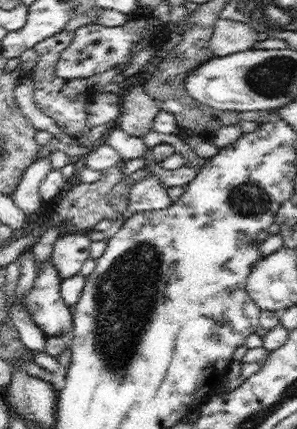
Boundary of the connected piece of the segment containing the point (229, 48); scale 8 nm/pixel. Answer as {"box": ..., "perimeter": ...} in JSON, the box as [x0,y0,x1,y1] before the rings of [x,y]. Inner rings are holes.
{"box":[209,19,257,57],"perimeter":[[[217,19],[209,41],[209,49],[213,57],[227,57],[231,53],[249,51],[255,41],[257,31],[253,31],[249,25],[231,19]]]}

